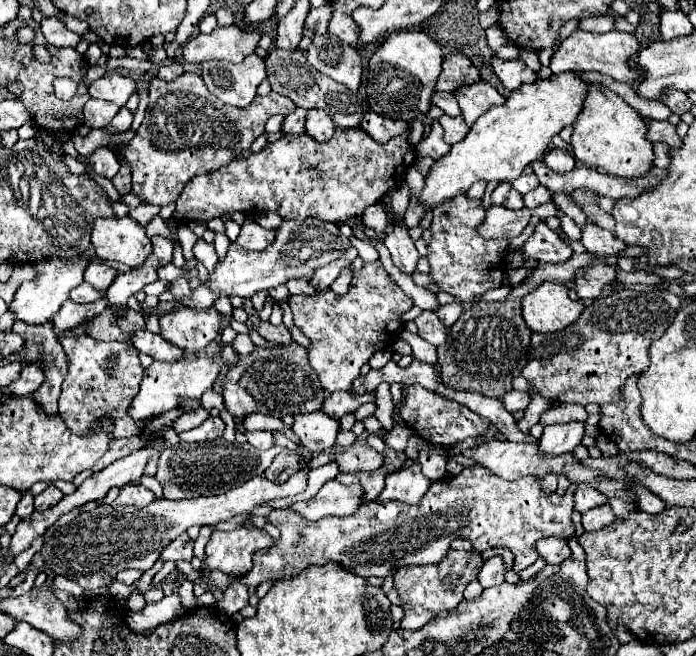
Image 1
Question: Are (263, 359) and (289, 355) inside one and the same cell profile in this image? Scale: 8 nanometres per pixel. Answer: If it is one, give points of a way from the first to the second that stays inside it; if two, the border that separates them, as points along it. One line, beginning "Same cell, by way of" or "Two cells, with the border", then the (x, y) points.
Same cell, by way of (276, 357)

